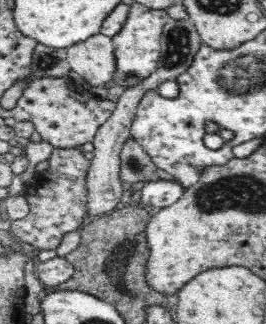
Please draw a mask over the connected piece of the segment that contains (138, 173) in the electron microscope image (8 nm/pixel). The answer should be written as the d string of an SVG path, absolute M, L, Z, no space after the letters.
M129 136L127 140L123 143L121 147L121 180L127 183L133 184L139 180L151 181L155 180L157 174L157 166L152 166L149 161L150 158L145 154L145 151Z

